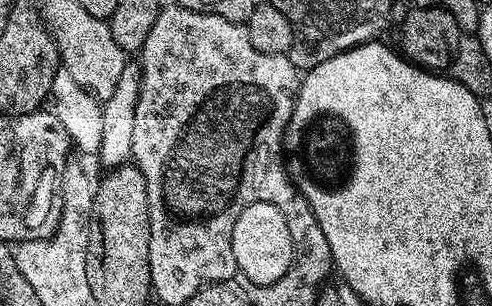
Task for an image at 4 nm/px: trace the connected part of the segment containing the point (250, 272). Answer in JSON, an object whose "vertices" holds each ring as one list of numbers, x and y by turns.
{"vertices":[[263,201,244,207,233,224,232,255,239,274,246,277,251,286,257,288,277,282,293,263,292,238,283,212,275,204]]}

